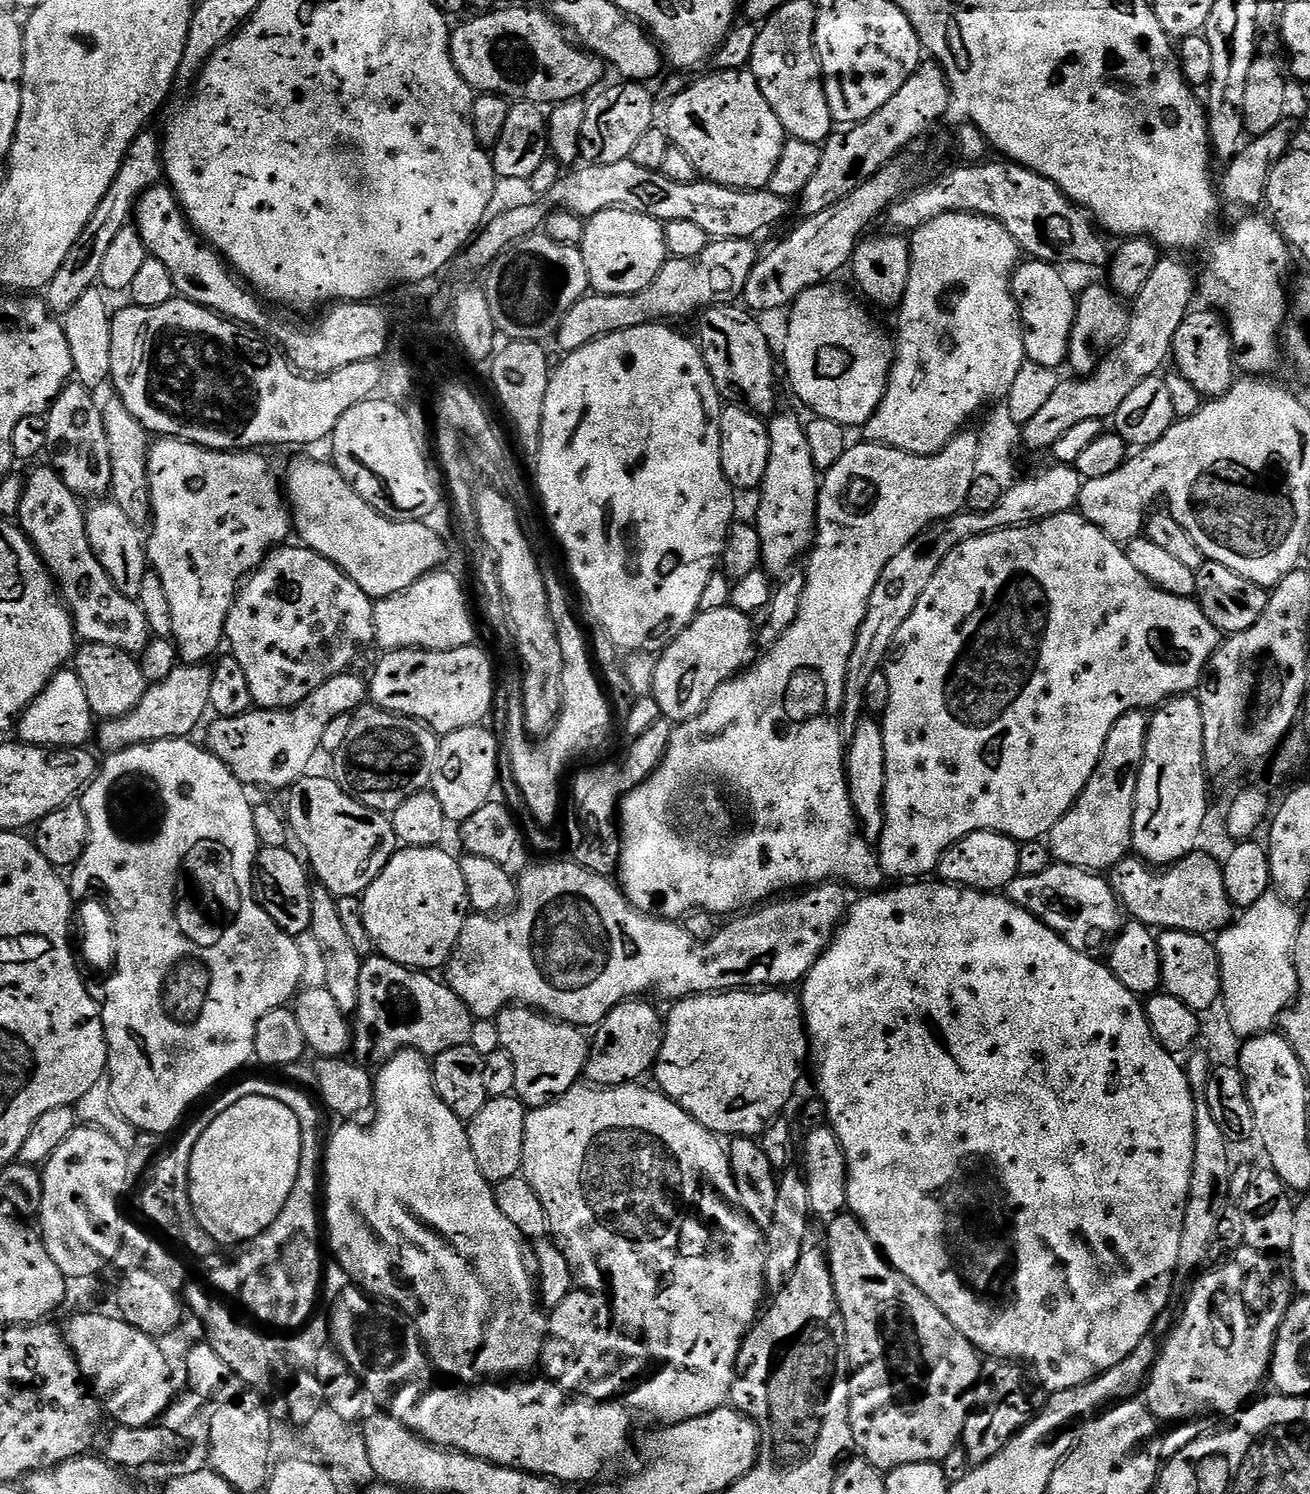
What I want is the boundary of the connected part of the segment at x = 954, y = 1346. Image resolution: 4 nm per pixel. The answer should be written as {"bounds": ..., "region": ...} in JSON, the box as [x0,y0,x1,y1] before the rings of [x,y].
{"bounds":[826,1214,981,1470],"region":[[[836,1214],[827,1221],[826,1251],[834,1278],[834,1290],[846,1326],[848,1363],[855,1366],[850,1376],[850,1426],[852,1443],[863,1459],[881,1470],[906,1463],[946,1461],[961,1443],[966,1418],[974,1407],[976,1385],[980,1383],[981,1353],[962,1338],[934,1306],[934,1302],[914,1282],[910,1282],[885,1258],[879,1246],[866,1234],[862,1222],[851,1214]]]}

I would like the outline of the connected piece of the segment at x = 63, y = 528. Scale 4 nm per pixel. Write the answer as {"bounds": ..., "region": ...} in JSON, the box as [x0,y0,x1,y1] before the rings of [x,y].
{"bounds":[16,466,150,654],"region":[[[44,466],[27,473],[16,516],[20,529],[36,547],[37,554],[56,581],[63,603],[72,614],[77,637],[90,644],[114,646],[139,654],[150,639],[146,614],[142,614],[133,597],[123,596],[118,586],[110,582],[110,574],[102,570],[102,562],[98,562],[90,546],[84,522],[86,512],[83,507],[80,509],[80,504],[81,497],[62,482],[55,470]]]}

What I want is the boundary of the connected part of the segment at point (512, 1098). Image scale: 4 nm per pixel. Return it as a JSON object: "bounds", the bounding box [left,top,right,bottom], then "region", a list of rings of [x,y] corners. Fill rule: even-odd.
{"bounds":[466,1095,528,1182],"region":[[[493,1095],[478,1110],[466,1127],[470,1138],[470,1150],[474,1150],[474,1162],[478,1162],[478,1170],[493,1182],[505,1180],[511,1176],[521,1175],[524,1167],[524,1135],[526,1134],[526,1118],[528,1112],[515,1095]]]}

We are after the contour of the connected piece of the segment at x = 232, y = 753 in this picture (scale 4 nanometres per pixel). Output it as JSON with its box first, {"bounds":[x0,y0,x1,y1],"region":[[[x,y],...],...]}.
{"bounds":[206,670,370,789],"region":[[[349,670],[338,673],[330,682],[322,682],[314,694],[310,694],[301,704],[293,708],[261,708],[244,713],[243,716],[222,716],[213,719],[208,728],[206,747],[239,778],[241,784],[251,786],[257,784],[260,788],[291,789],[292,785],[309,771],[308,768],[315,758],[316,752],[321,751],[322,734],[330,722],[339,716],[347,716],[365,707],[370,696],[370,684],[367,679],[355,676],[355,671]]]}

